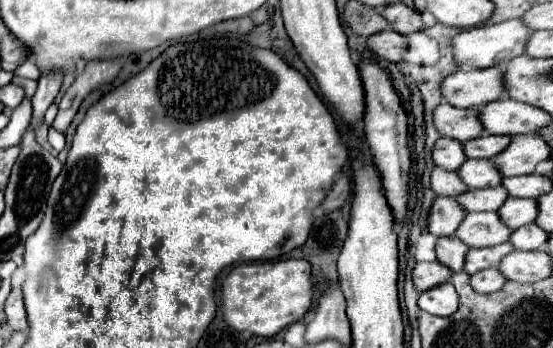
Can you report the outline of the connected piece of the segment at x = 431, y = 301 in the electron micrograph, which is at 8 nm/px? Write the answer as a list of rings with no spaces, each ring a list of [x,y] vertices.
[[[447,282],[447,284],[435,286],[433,290],[423,292],[419,298],[419,308],[433,316],[449,316],[457,312],[457,300],[459,300],[457,292]]]

